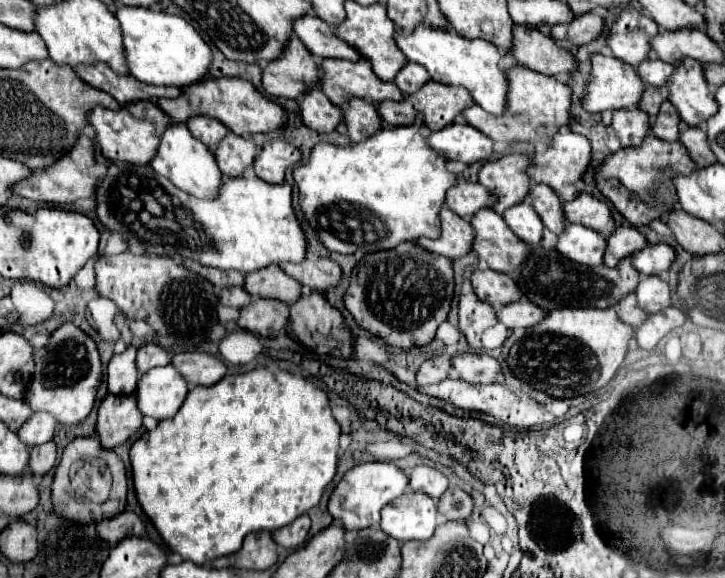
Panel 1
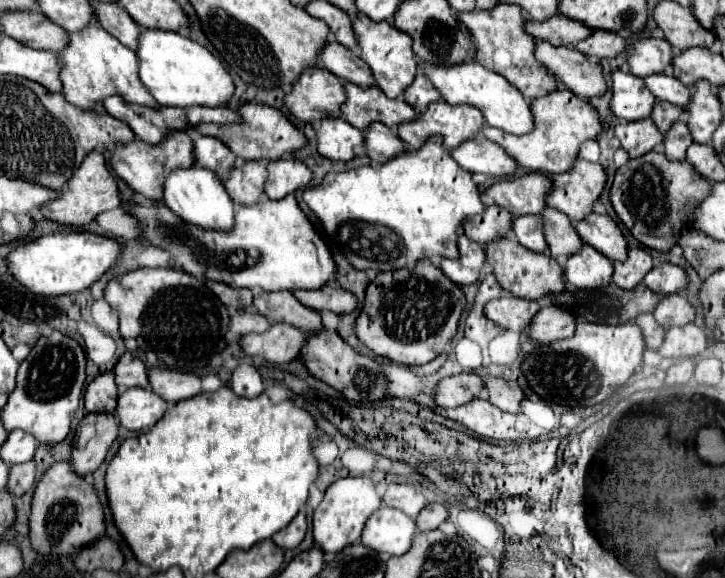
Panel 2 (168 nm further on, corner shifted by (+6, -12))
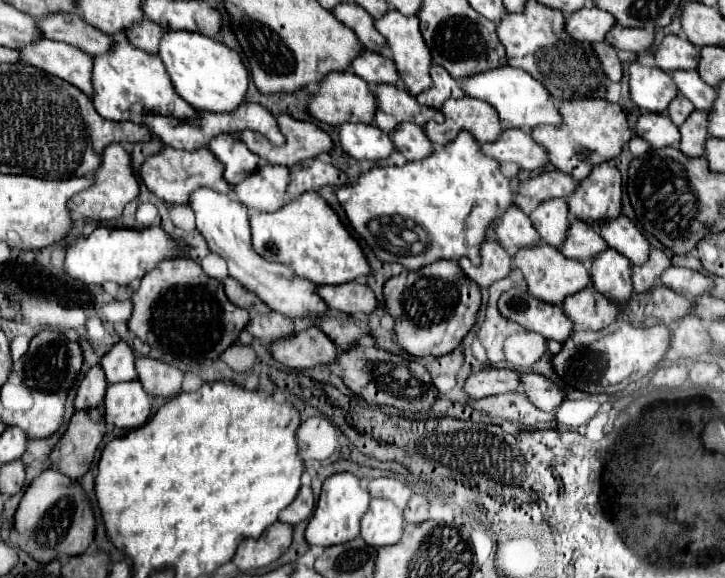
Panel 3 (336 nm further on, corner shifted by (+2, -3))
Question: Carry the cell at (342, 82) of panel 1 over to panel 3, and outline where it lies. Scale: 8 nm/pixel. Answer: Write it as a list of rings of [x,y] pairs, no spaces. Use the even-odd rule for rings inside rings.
[[[379,85],[375,95],[379,99],[375,125],[379,125],[379,129],[387,135],[393,135],[397,125],[401,123],[415,123],[419,127],[425,127],[427,121],[445,121],[439,109],[419,105],[415,97],[411,97],[405,89],[397,85]]]

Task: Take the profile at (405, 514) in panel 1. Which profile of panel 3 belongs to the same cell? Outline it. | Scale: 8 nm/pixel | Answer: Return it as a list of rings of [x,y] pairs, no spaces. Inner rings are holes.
[[[371,499],[367,515],[361,519],[361,537],[371,547],[393,545],[403,533],[403,511],[385,499]]]

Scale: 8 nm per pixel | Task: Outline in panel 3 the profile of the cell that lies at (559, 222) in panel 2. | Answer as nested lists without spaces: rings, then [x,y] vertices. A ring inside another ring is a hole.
[[[573,219],[567,239],[561,247],[561,253],[569,259],[577,259],[577,261],[591,261],[595,259],[595,255],[599,255],[601,251],[607,249],[605,239],[587,223]]]

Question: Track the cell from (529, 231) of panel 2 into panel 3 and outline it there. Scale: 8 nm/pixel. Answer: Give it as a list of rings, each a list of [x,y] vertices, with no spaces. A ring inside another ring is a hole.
[[[551,199],[543,201],[533,213],[531,213],[533,227],[541,235],[541,241],[551,247],[561,247],[567,229],[569,229],[569,207],[565,199]]]

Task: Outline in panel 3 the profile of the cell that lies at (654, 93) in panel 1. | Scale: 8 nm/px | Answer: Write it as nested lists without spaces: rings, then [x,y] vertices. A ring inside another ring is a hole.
[[[677,95],[677,97],[671,101],[667,115],[669,115],[671,121],[679,127],[679,125],[693,113],[693,109],[695,109],[695,107],[691,107],[691,101],[689,101],[689,99],[685,99],[683,95]]]

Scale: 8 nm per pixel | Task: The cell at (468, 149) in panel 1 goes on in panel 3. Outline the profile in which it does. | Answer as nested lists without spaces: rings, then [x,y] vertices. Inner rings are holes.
[[[503,129],[495,143],[485,143],[483,153],[491,159],[505,163],[513,161],[525,171],[535,171],[547,165],[549,157],[543,145],[539,145],[531,133],[523,129]]]

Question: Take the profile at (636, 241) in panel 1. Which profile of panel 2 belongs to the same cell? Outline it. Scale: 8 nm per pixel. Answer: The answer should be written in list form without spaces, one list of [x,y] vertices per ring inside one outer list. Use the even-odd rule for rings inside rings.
[[[629,248],[625,262],[613,262],[613,282],[619,288],[635,288],[643,276],[653,268],[653,258],[643,248]]]

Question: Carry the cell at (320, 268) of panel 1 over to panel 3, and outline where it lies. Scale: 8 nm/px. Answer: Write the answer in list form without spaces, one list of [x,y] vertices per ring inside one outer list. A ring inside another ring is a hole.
[[[351,281],[347,285],[323,285],[319,287],[319,295],[331,309],[355,317],[369,315],[377,307],[375,293],[365,281]]]

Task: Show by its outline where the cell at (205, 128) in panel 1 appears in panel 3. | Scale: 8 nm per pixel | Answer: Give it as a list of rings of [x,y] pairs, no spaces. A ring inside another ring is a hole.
[[[231,135],[215,137],[211,141],[209,149],[225,165],[225,179],[231,185],[241,183],[243,179],[247,179],[261,165],[261,157],[251,153],[241,139],[235,139]]]

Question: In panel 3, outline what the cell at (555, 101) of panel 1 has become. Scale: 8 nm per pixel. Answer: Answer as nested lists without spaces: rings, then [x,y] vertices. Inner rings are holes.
[[[577,99],[563,101],[559,105],[563,123],[561,125],[539,125],[533,129],[533,139],[549,151],[549,161],[563,173],[583,181],[597,165],[615,159],[623,145],[629,143],[637,133],[627,125],[627,113],[617,103],[605,99]]]

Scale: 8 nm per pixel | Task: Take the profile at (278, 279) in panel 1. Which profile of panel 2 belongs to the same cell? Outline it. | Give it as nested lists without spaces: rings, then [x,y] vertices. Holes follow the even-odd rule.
[[[279,290],[279,292],[269,292],[253,298],[253,306],[257,308],[259,314],[269,318],[271,322],[287,322],[303,332],[309,330],[319,330],[321,328],[321,318],[315,310],[303,306],[299,300],[289,290]]]

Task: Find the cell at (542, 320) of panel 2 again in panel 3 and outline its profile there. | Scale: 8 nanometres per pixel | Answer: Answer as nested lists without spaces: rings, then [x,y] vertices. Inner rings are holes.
[[[587,287],[563,301],[563,311],[579,329],[599,331],[615,323],[621,315],[619,303],[603,297],[595,287]]]

